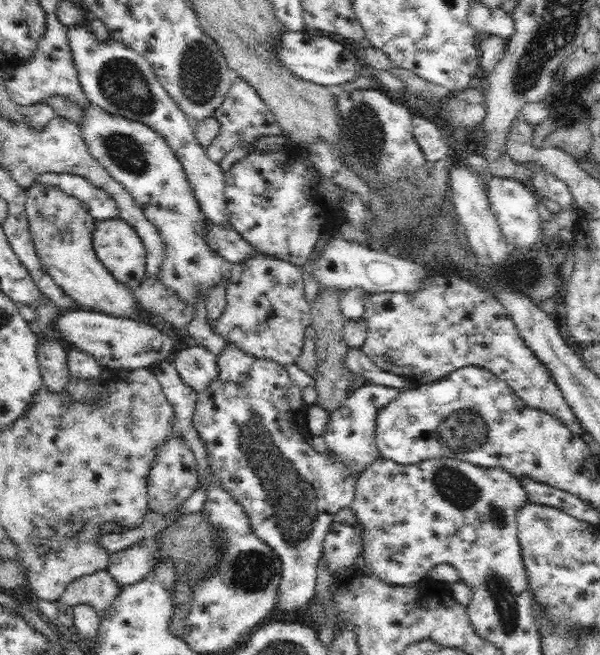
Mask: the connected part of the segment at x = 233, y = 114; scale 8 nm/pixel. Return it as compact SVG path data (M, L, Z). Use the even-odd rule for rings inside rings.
M234 76L232 86L226 93L224 102L217 108L213 117L219 123L220 131L205 149L208 158L218 164L226 154L236 148L236 145L246 143L252 147L258 138L270 135L284 135L287 138L284 131L281 130L280 124L276 121L275 115L260 98L257 90L250 86L249 82L237 76Z

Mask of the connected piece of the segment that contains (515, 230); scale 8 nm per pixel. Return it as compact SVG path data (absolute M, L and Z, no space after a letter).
M492 176L486 182L487 195L491 211L495 214L502 234L511 246L518 248L543 248L541 217L538 213L538 196L525 182Z

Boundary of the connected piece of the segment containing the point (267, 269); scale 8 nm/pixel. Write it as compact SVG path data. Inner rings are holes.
M264 253L257 255L229 266L227 303L213 328L248 354L287 367L300 356L306 327L311 324L311 304L305 297L302 270Z

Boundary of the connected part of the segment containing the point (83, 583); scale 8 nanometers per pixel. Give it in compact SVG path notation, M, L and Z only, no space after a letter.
M104 569L73 580L60 596L59 602L71 608L88 604L102 616L111 609L120 592L119 582L114 580L108 569Z

